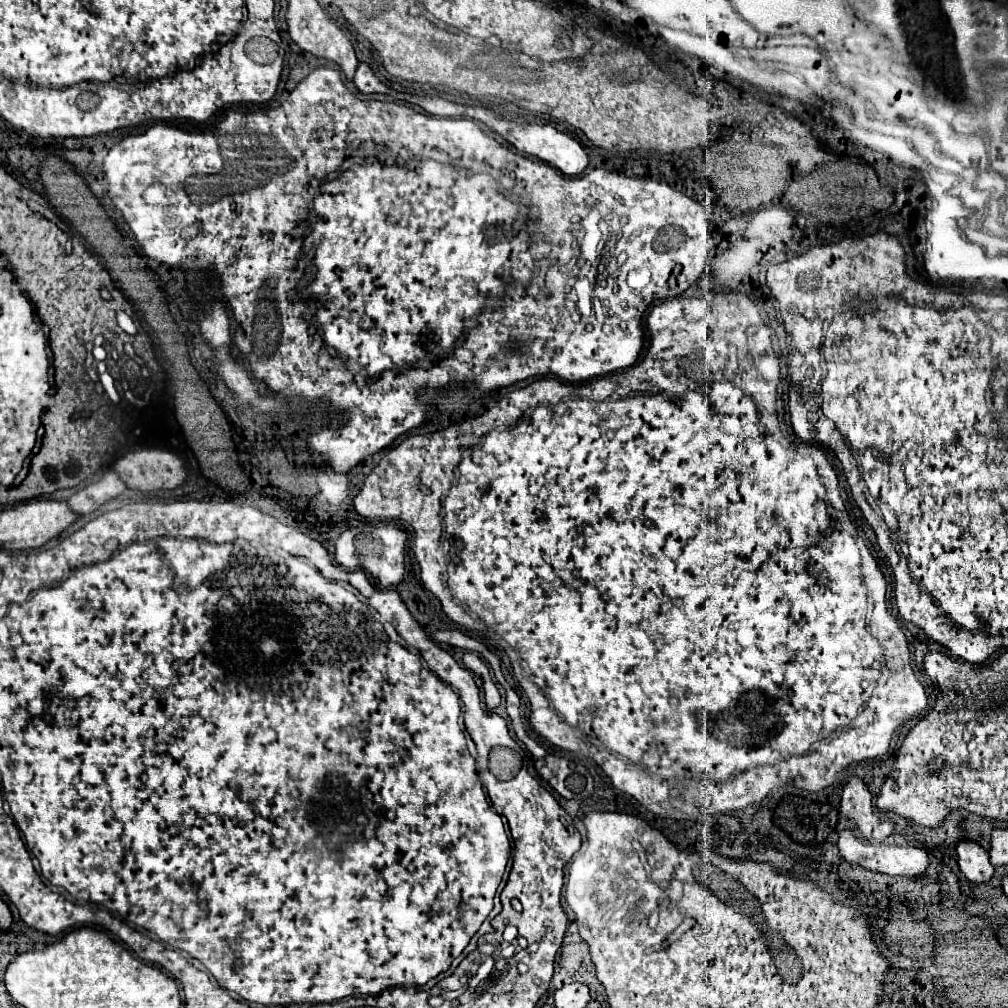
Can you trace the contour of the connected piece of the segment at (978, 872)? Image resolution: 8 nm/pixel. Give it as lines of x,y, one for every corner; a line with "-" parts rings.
959,840
957,864
959,864
961,872
967,876
967,880
971,880
971,882
985,882
993,876
989,852
973,840

